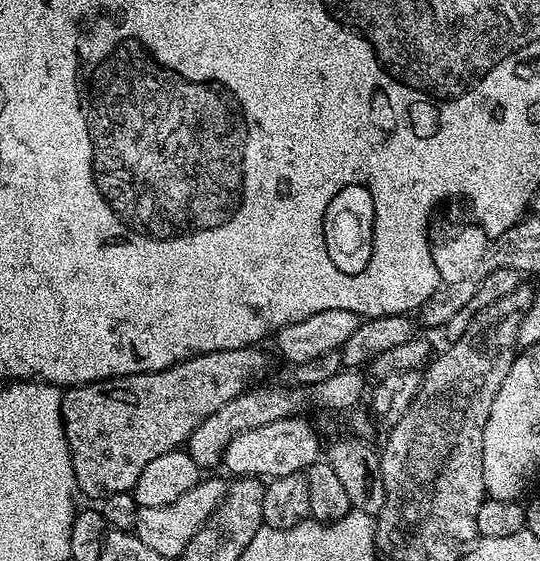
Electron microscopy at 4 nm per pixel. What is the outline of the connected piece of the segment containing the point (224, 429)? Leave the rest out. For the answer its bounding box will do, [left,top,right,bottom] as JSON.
[187,388,297,470]

